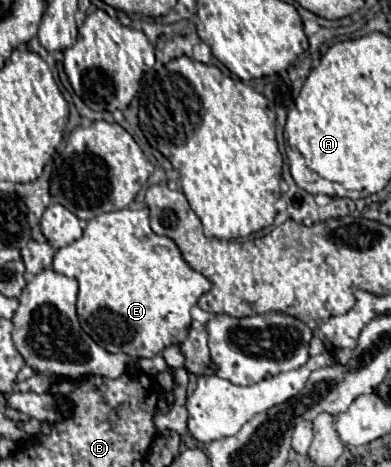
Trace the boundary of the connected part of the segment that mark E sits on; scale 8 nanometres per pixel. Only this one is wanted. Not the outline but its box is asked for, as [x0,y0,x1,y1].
[51,208,211,358]

